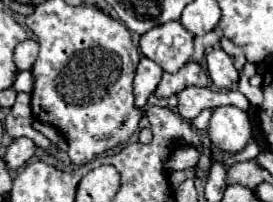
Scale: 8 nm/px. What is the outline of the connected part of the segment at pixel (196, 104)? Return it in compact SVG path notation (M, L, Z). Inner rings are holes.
M190 86L178 94L178 114L184 120L196 118L204 108L218 108L222 104L232 104L232 106L238 106L240 110L250 108L250 102L238 90L212 92L210 88Z

